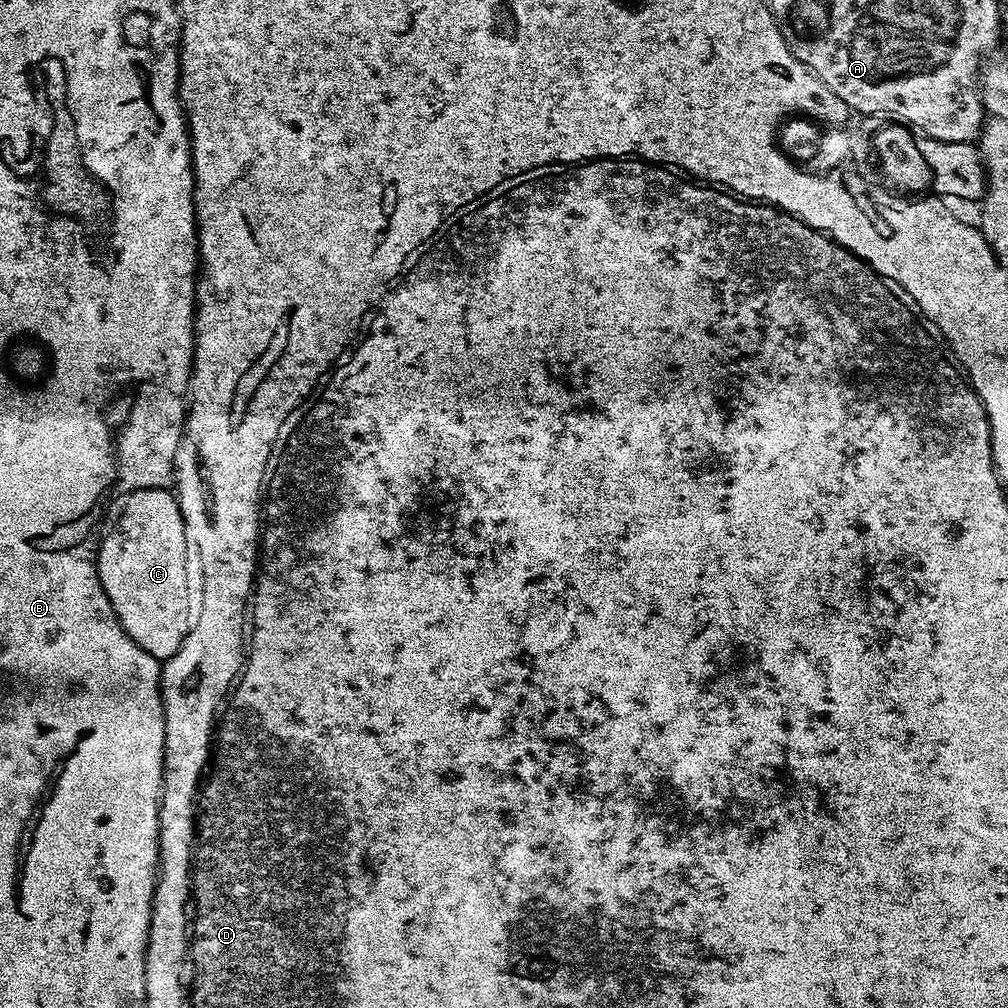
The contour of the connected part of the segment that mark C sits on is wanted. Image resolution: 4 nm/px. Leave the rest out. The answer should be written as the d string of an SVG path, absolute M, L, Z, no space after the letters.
M147 488L131 493L127 497L124 509L116 520L116 525L98 544L96 569L102 582L102 590L106 598L110 598L110 606L126 634L146 654L161 662L170 659L182 646L186 634L194 630L194 622L198 622L198 614L202 614L202 590L204 589L204 573L199 563L190 555L190 545L186 526L182 518L180 501L166 488Z

